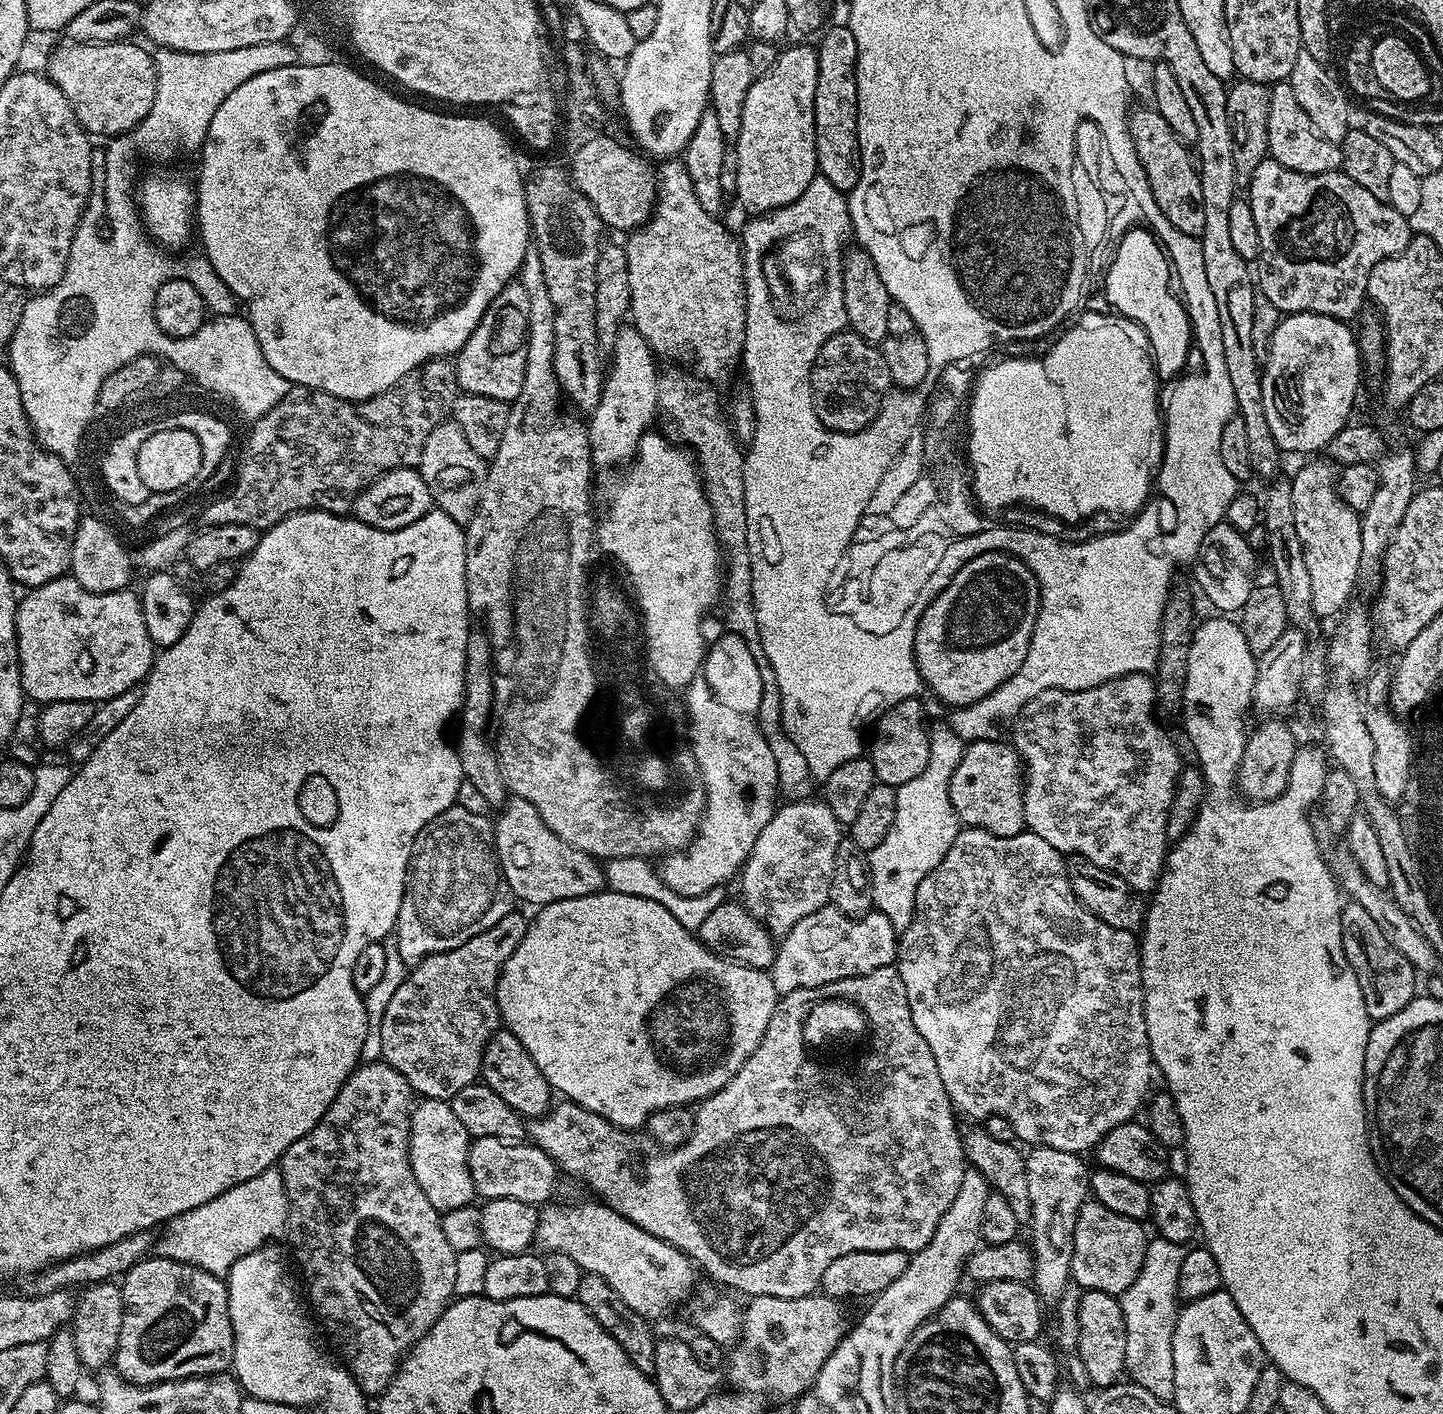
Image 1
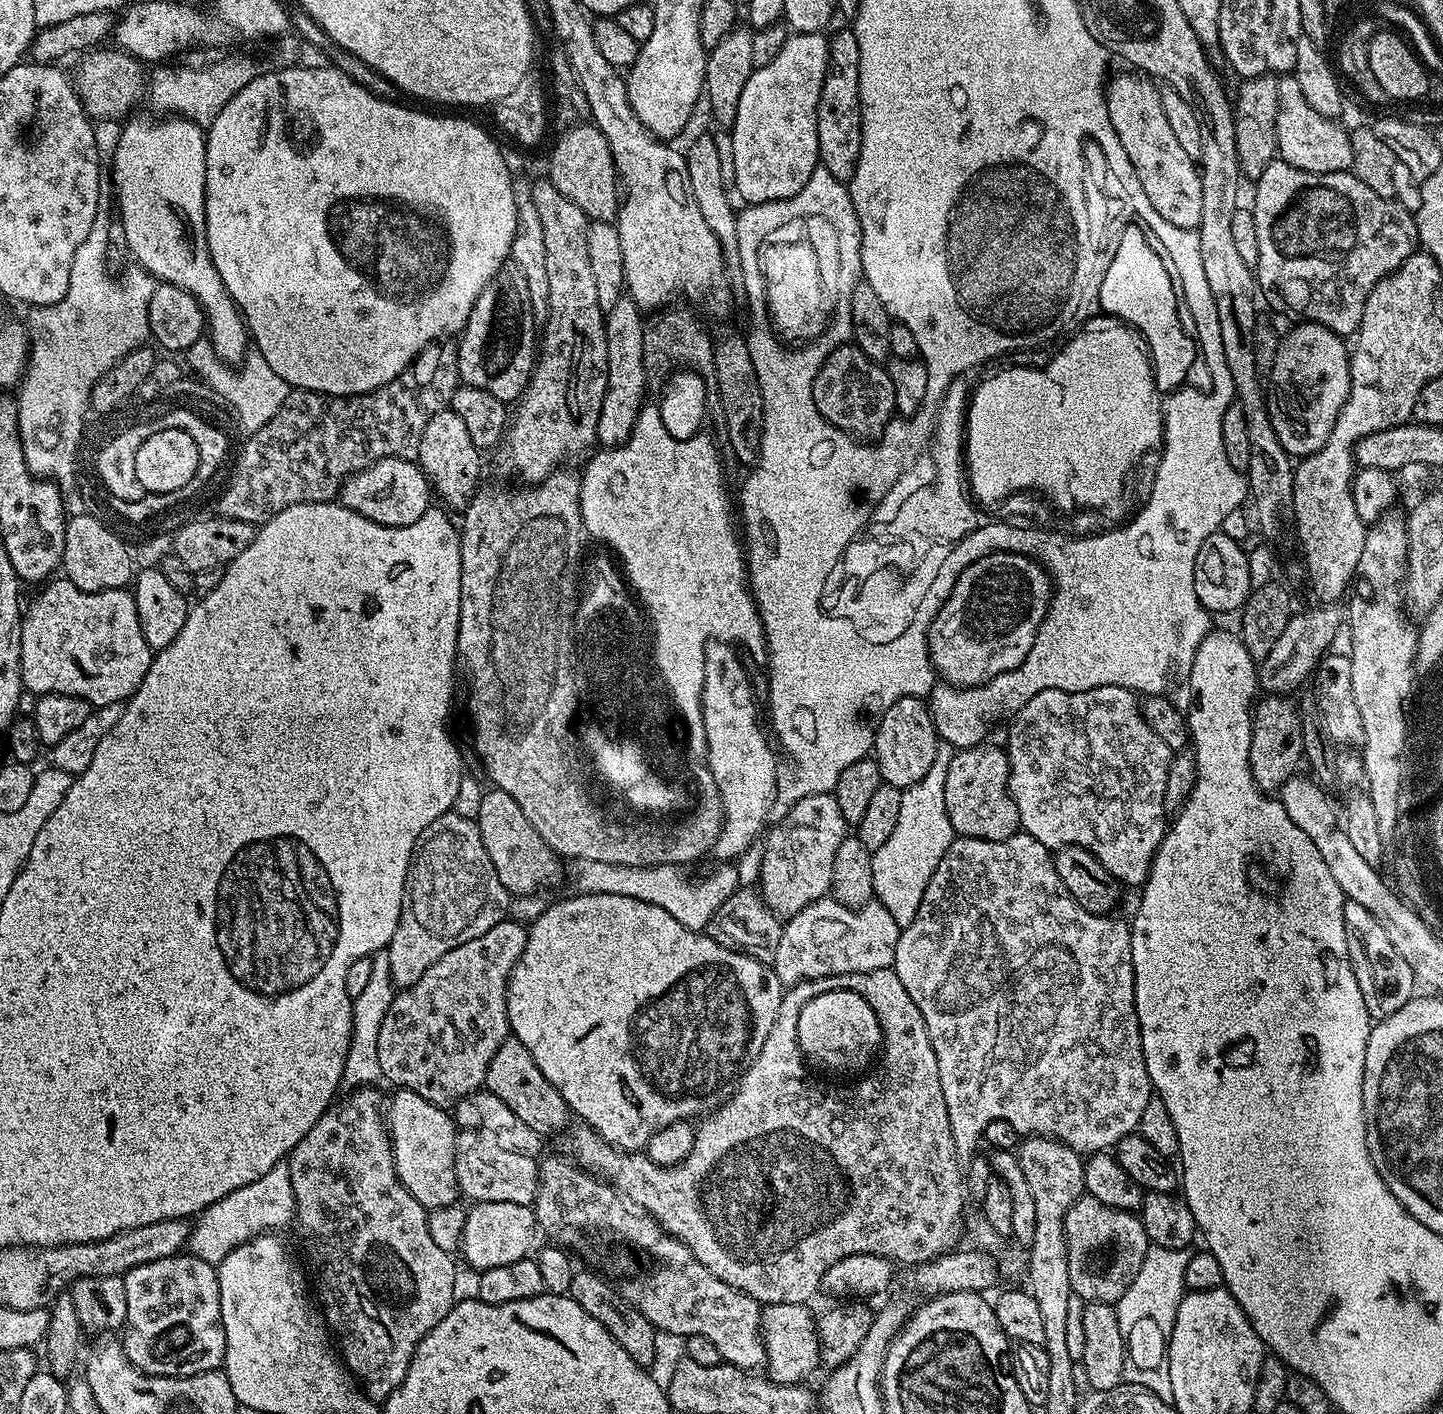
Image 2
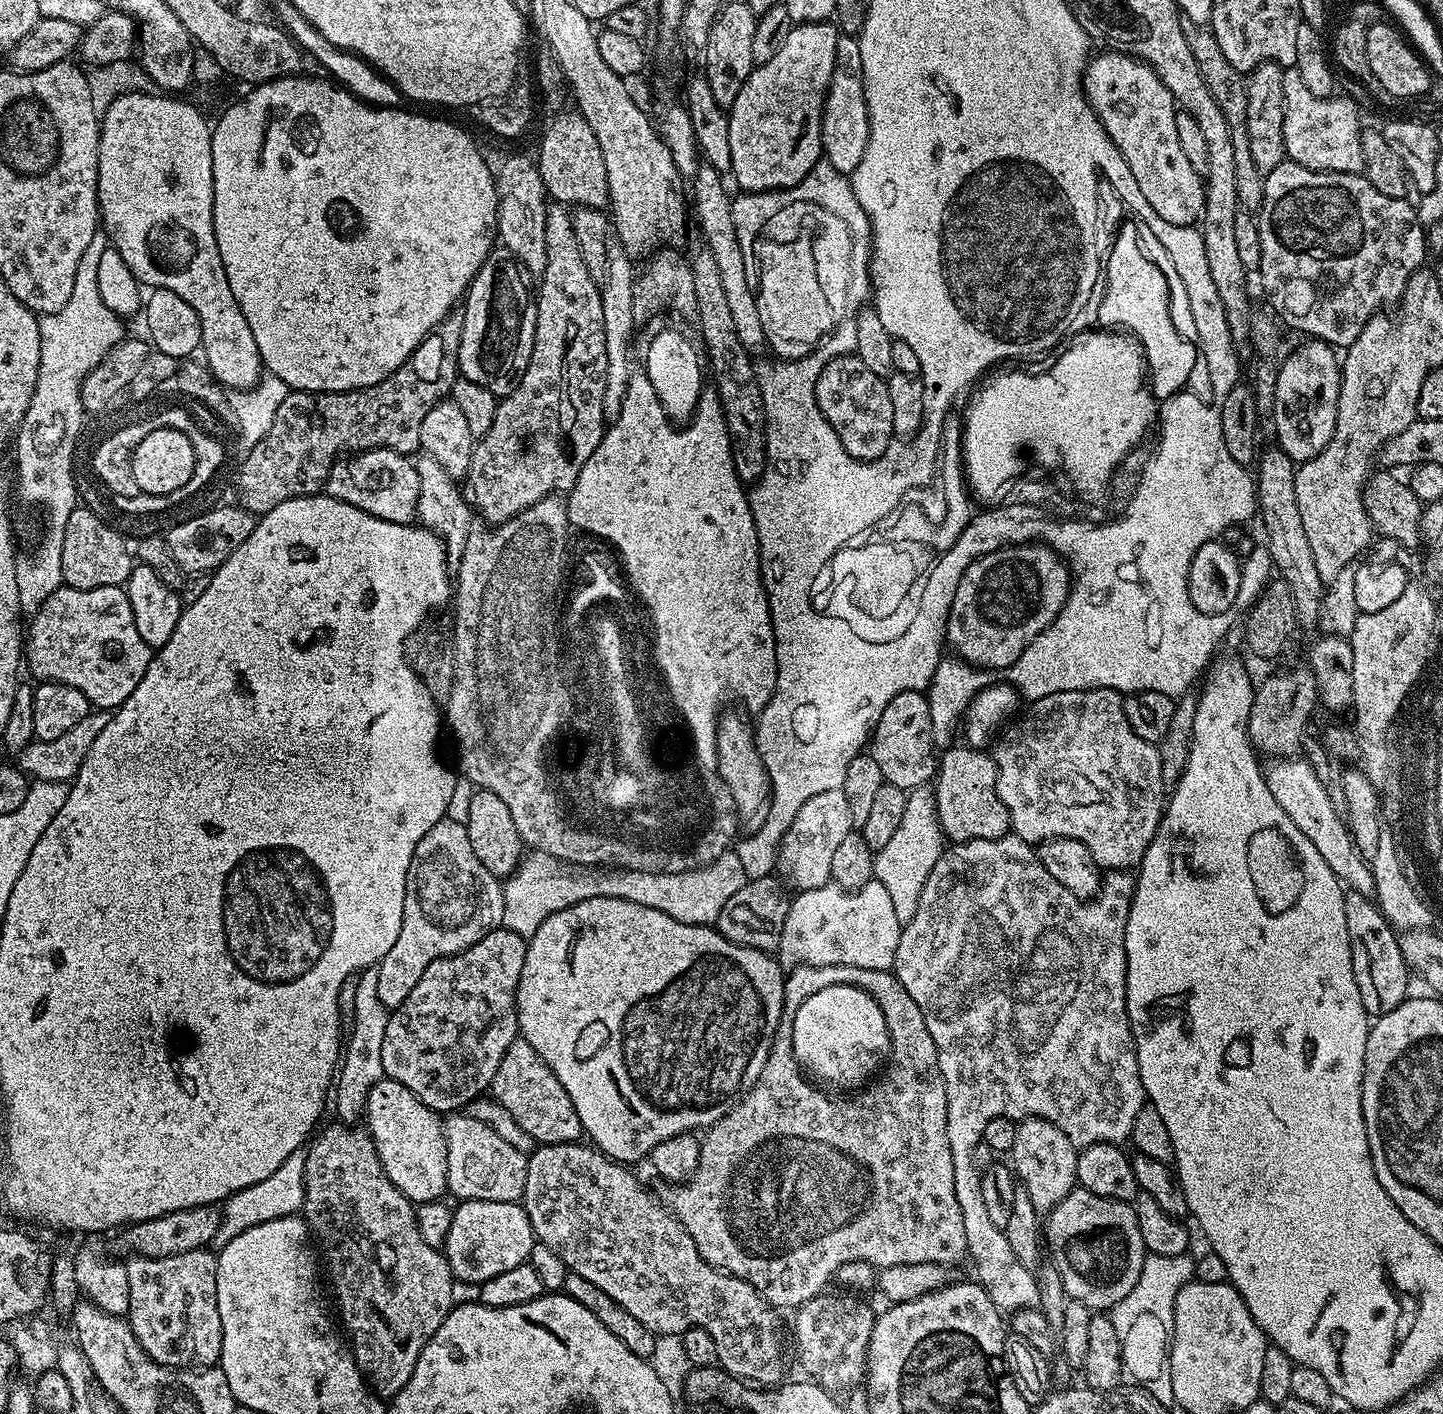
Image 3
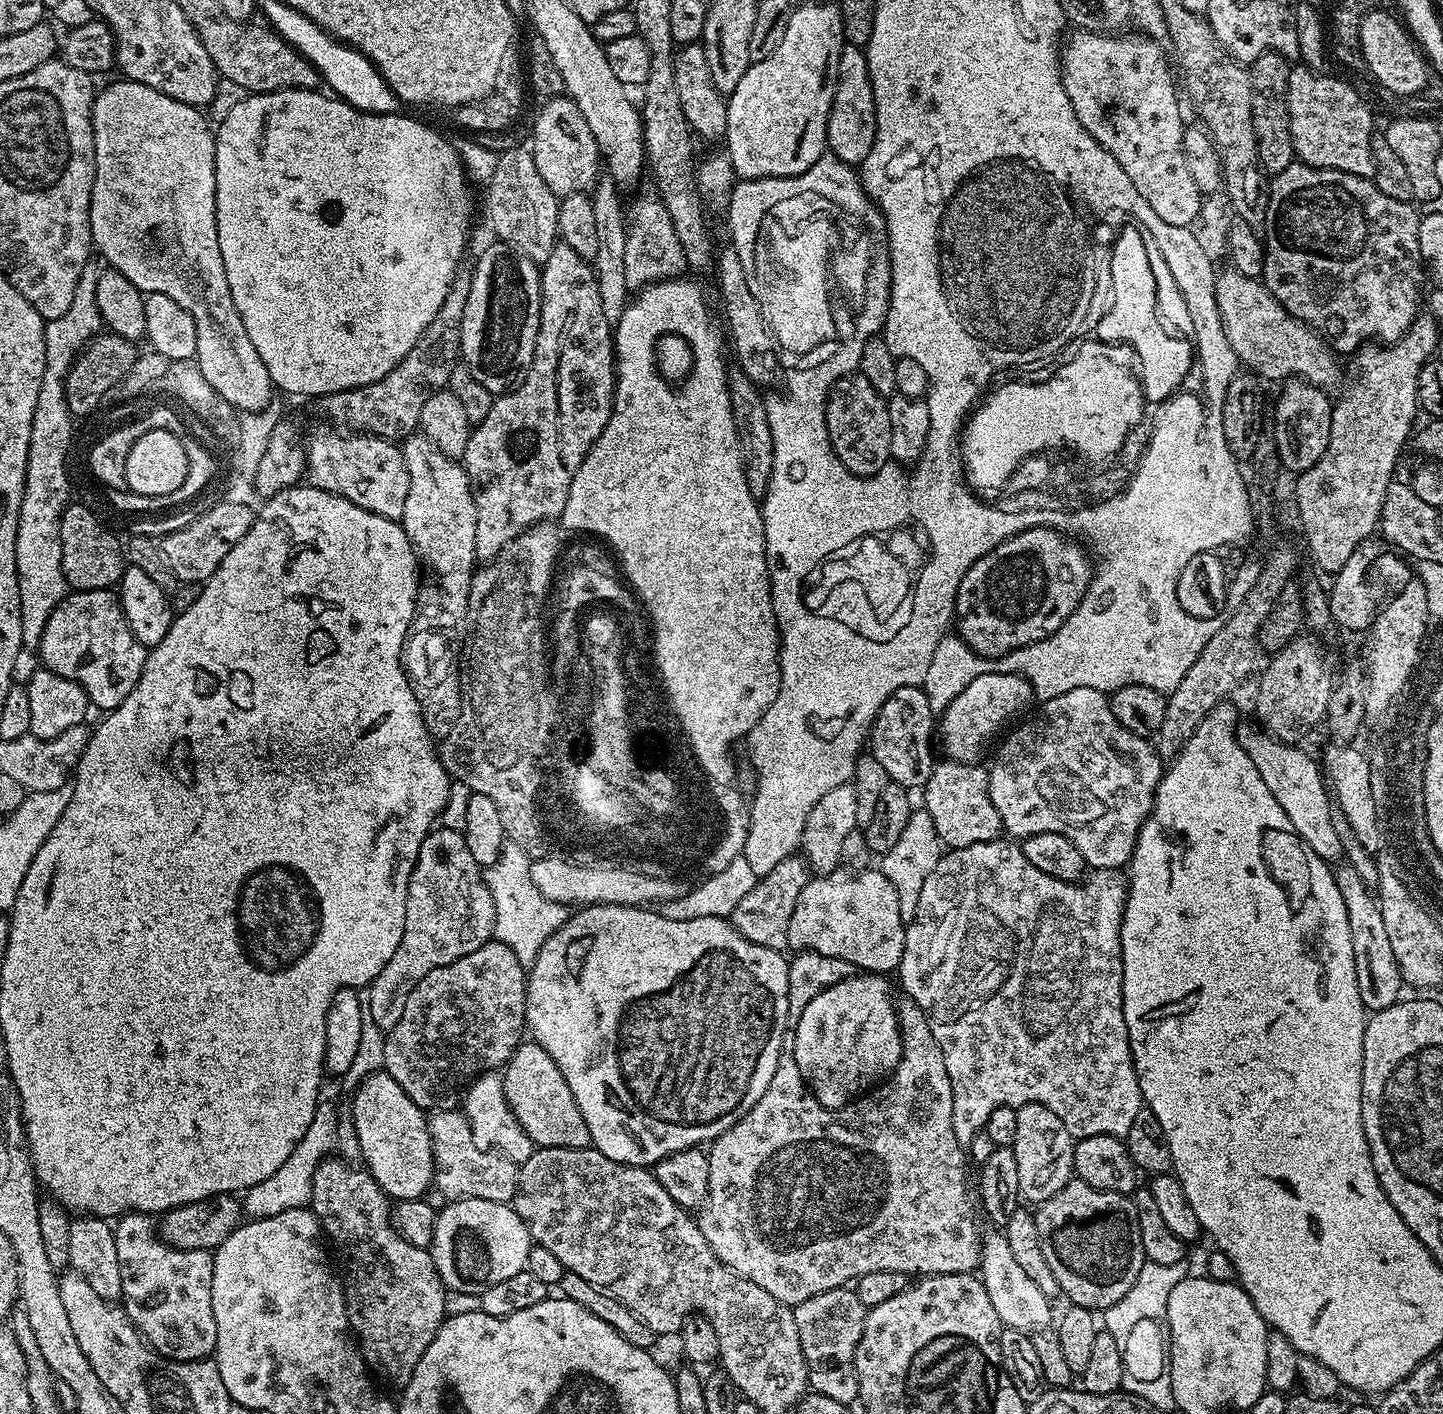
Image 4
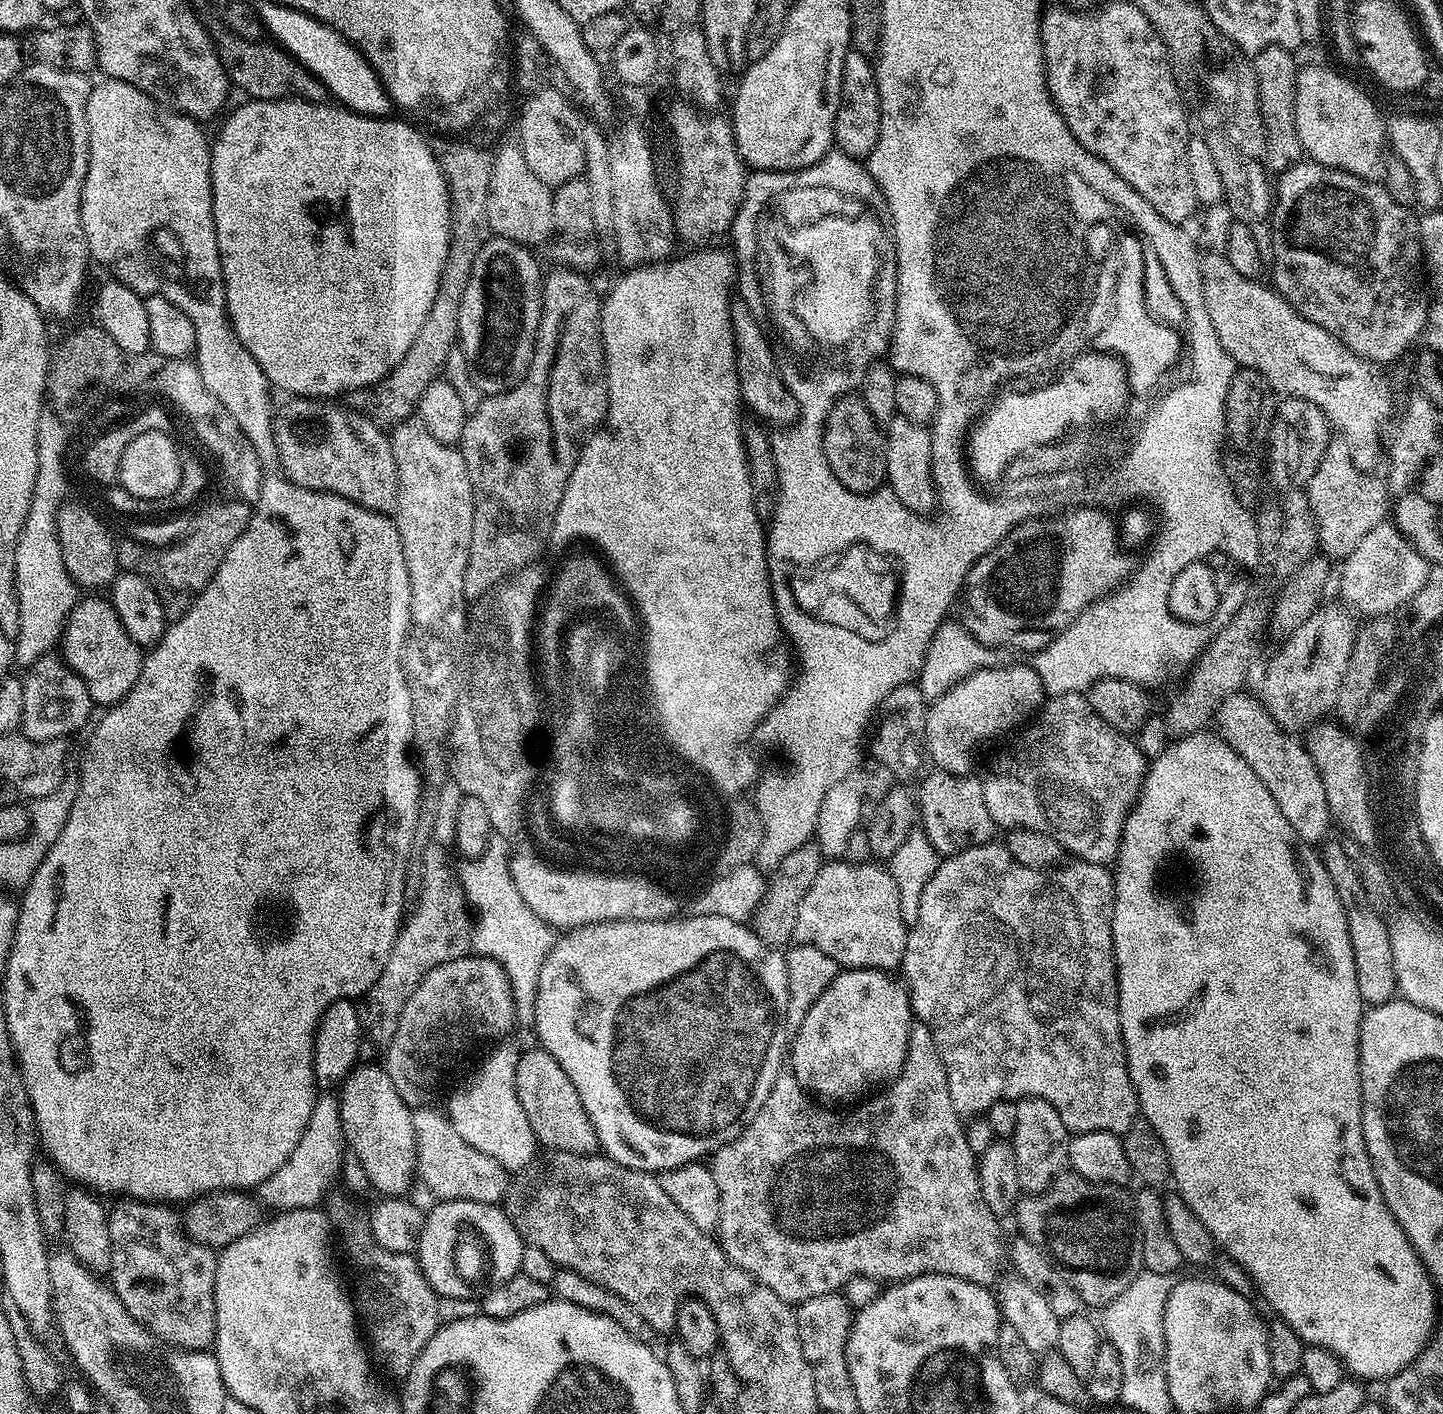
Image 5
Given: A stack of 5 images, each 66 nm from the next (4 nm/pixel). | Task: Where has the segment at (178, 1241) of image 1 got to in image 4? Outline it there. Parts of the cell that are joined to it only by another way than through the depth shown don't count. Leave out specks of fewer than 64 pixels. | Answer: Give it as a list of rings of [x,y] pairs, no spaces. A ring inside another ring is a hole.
[[[321,1102],[316,1106],[316,1113],[306,1126],[306,1134],[302,1138],[304,1144],[298,1142],[294,1154],[266,1178],[266,1182],[258,1182],[258,1186],[248,1189],[242,1196],[242,1212],[245,1217],[261,1220],[270,1218],[274,1214],[282,1214],[282,1210],[294,1210],[305,1207],[312,1198],[312,1183],[314,1182],[314,1170],[323,1160],[333,1155],[336,1139],[338,1138],[339,1107],[336,1104]]]

